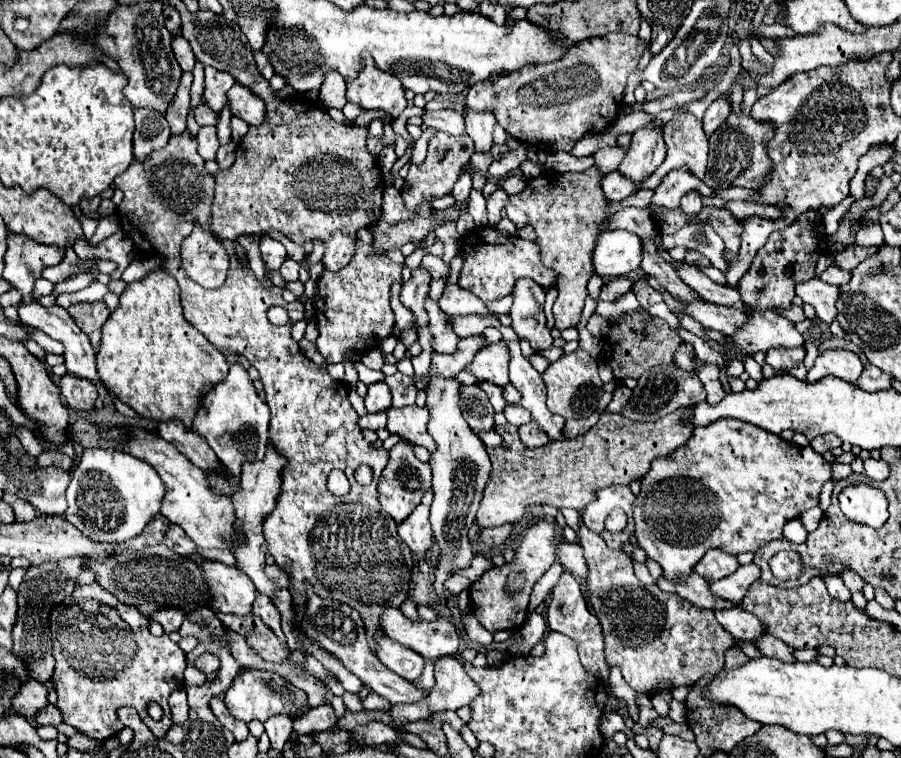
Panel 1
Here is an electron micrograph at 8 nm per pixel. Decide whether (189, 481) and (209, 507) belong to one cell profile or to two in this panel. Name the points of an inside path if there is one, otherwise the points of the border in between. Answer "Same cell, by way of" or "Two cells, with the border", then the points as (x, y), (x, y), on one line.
Same cell, by way of (202, 494)

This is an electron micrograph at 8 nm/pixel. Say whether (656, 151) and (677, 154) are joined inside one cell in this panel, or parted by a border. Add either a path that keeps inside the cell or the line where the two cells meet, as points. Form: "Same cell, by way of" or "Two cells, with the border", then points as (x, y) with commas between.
Two cells, with the border (637, 184), (650, 177), (666, 158), (665, 125)

